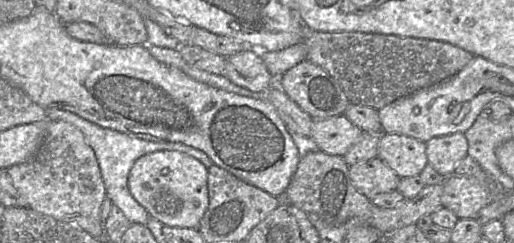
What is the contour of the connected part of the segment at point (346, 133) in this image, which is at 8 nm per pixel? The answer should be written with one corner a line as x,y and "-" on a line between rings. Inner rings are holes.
339,115
326,119
314,119
310,137
318,150
329,155
344,157
362,135
363,131
360,128
345,115

